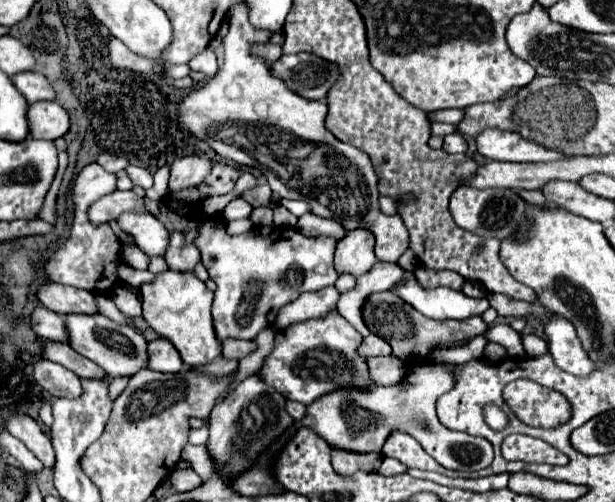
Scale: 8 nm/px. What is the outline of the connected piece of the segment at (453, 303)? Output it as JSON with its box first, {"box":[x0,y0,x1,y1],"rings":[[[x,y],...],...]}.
{"box":[395,278,489,320],"rings":[[[415,278],[395,284],[395,294],[433,320],[465,320],[469,316],[483,314],[489,308],[487,298],[469,298],[463,292],[445,286],[423,288]]]}

